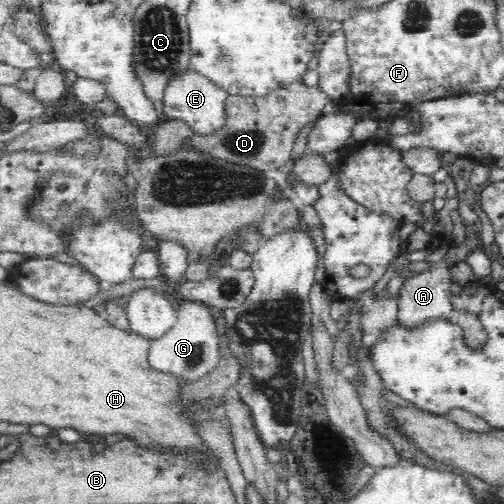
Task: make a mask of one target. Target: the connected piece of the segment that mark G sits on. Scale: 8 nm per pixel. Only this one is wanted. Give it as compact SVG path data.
M181 300L176 303L176 320L161 338L152 341L148 360L156 370L173 374L183 380L200 380L210 374L221 361L220 336L216 332L217 312L204 303Z

